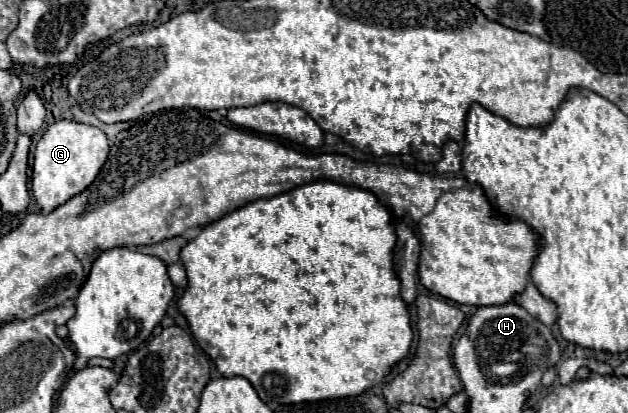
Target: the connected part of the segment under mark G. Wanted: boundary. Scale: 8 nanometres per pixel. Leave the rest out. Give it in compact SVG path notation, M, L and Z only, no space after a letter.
M57 120L53 122L47 132L41 136L35 148L35 162L33 162L33 178L31 190L39 204L39 208L47 214L53 212L57 206L67 202L71 196L83 192L99 174L101 166L105 164L109 154L107 136L103 130L73 122L73 120Z

